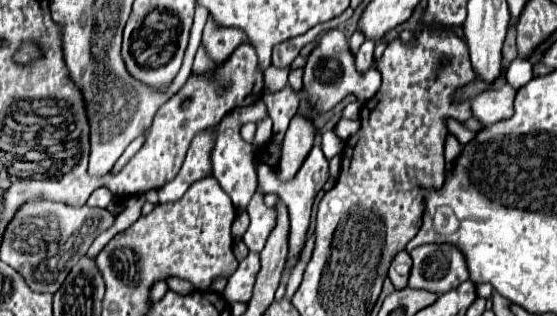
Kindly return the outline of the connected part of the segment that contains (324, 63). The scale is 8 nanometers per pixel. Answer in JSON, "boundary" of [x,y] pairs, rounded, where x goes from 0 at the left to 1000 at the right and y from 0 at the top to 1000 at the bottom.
{"boundary":[[[591,95],[576,114],[573,139],[562,152],[562,165],[551,184],[551,203],[544,215],[544,266],[555,329],[562,335],[566,354],[580,361],[591,354],[598,335],[605,335],[623,297],[637,297],[645,323],[666,316],[684,272],[684,234],[680,222],[659,222],[659,234],[645,234],[637,222],[637,177],[630,171],[616,101]]]}

